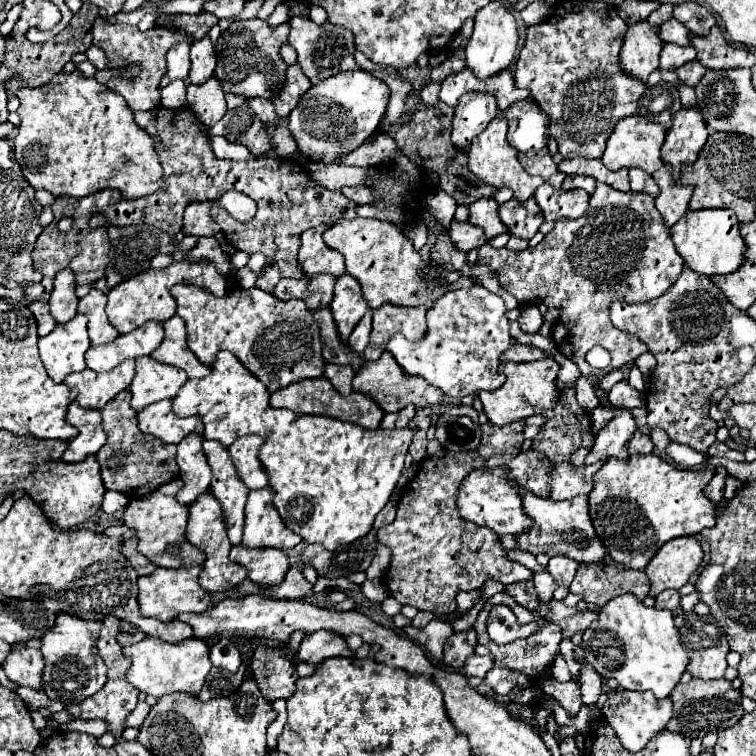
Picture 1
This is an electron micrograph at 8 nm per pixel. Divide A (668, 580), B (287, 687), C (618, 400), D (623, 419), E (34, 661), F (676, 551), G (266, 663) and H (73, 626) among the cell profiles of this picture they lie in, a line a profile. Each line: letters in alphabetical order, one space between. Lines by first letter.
A F
B G
C
D
E
H

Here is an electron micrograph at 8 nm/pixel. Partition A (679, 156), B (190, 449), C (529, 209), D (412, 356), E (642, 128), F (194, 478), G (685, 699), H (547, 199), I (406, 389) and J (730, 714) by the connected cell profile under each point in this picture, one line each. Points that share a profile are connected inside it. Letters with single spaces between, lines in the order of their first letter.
A
B F
C
D
E
G J
H
I

